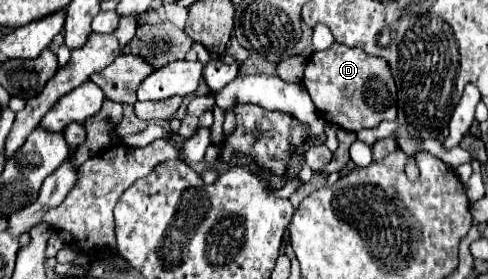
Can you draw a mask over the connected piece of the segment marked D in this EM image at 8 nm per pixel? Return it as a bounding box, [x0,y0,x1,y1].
[304,43,396,133]

